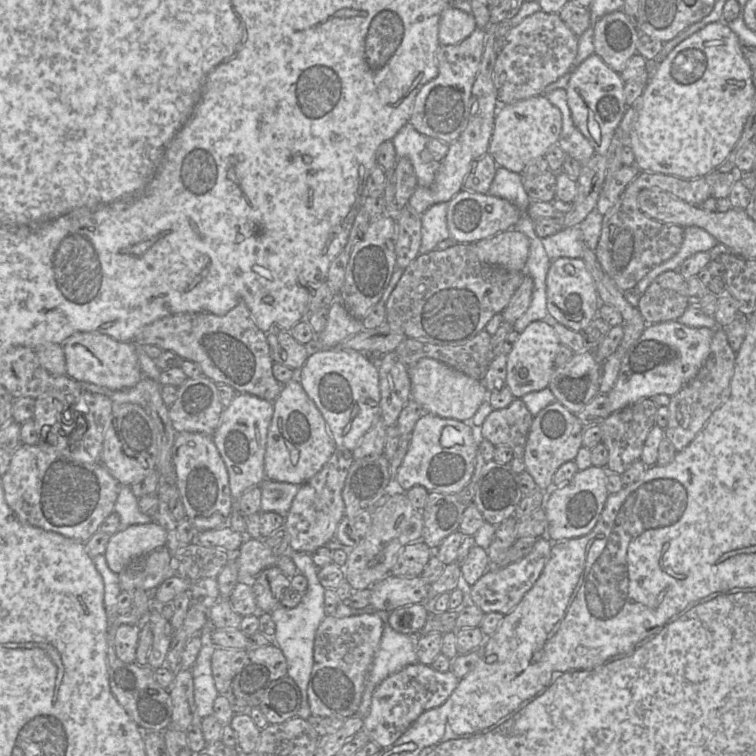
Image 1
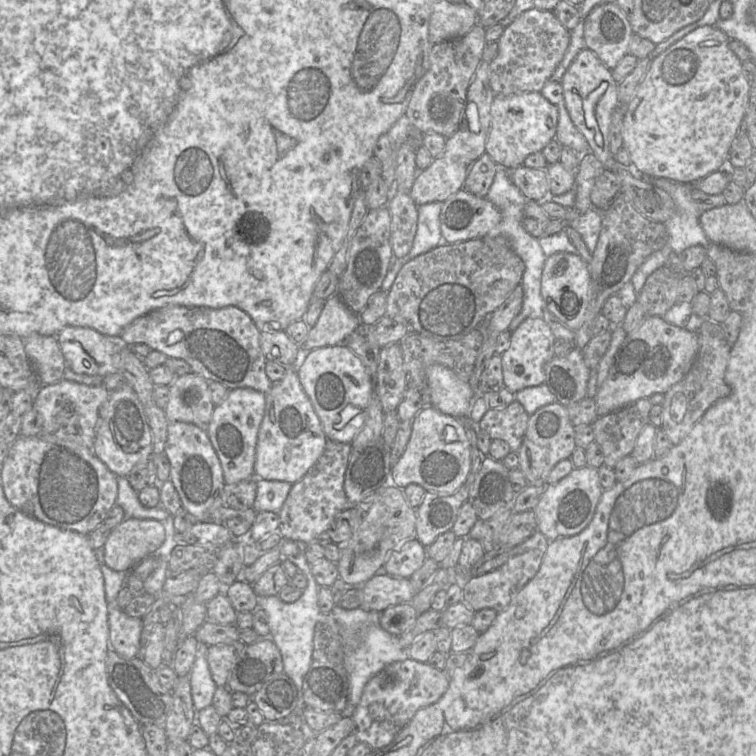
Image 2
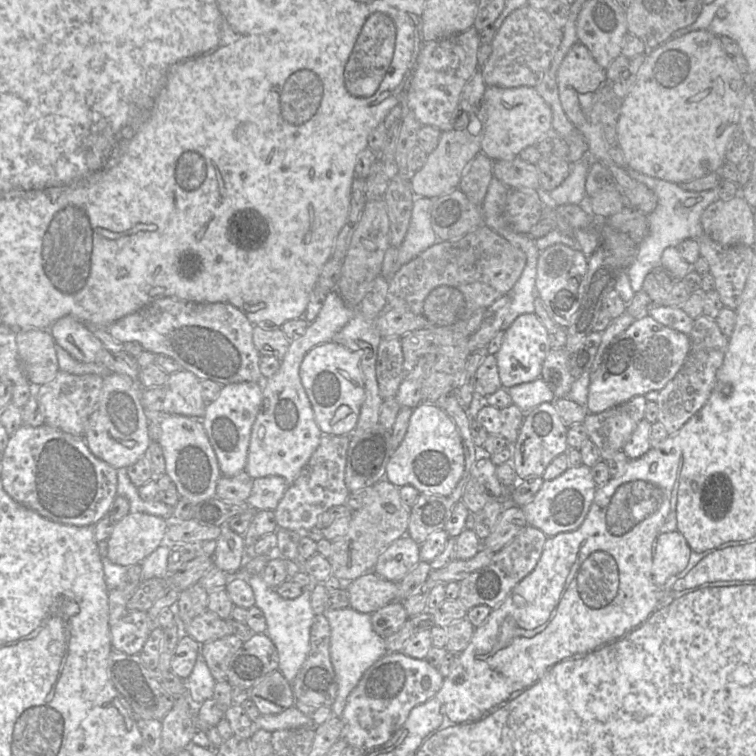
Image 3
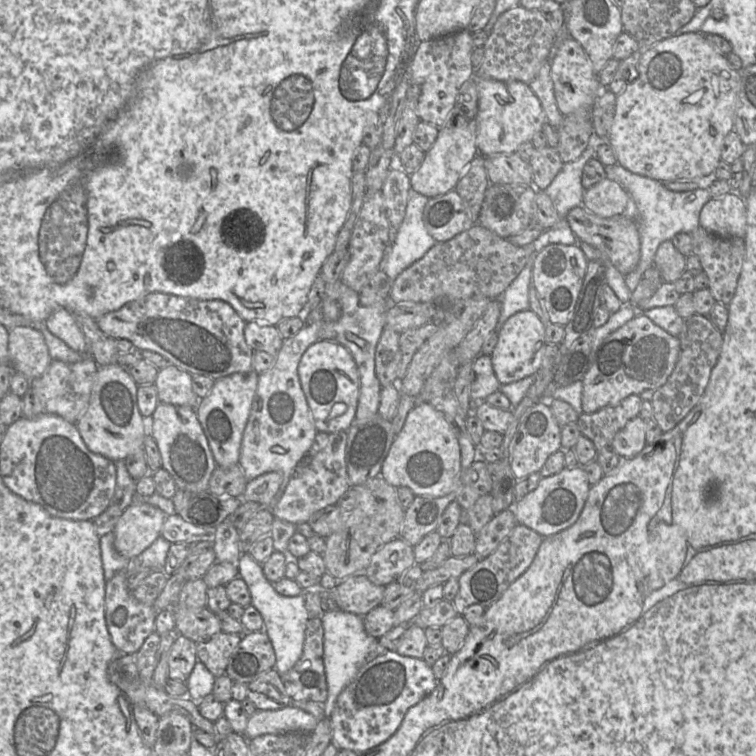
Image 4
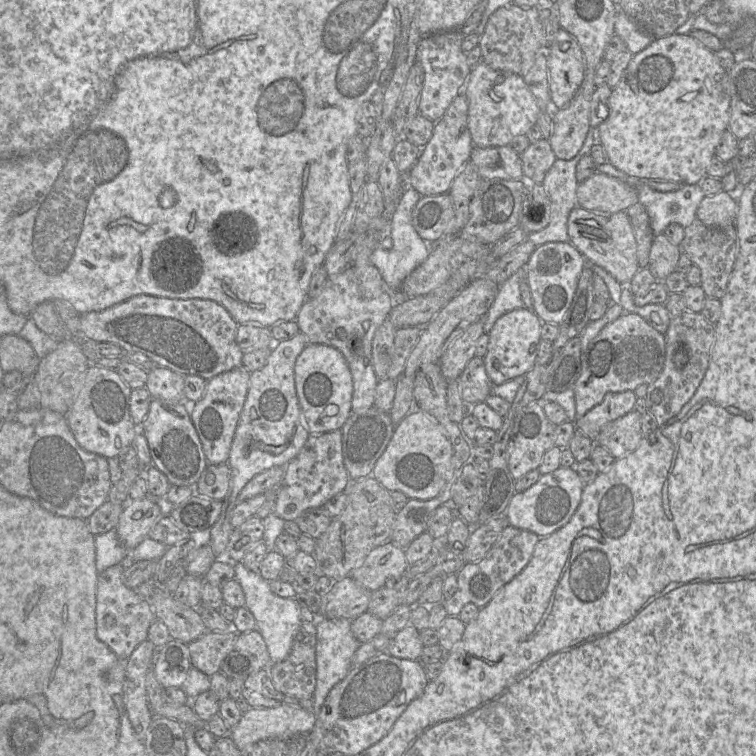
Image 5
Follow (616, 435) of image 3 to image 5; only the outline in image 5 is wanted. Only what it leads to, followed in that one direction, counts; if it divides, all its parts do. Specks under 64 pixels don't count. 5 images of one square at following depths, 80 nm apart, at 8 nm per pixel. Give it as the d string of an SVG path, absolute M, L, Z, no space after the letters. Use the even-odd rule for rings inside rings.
M631 390L607 393L600 404L576 419L576 429L596 443L601 430L607 424L634 410L636 399L636 394Z

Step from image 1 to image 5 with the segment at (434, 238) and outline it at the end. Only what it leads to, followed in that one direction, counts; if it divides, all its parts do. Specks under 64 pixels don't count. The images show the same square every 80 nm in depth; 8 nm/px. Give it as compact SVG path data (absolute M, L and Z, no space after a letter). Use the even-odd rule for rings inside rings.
M405 188L399 204L391 217L390 235L393 239L391 249L377 247L370 256L370 262L380 271L388 288L400 290L405 278L421 265L431 252L430 244L417 233L412 223L412 211L421 198L421 194L414 188Z

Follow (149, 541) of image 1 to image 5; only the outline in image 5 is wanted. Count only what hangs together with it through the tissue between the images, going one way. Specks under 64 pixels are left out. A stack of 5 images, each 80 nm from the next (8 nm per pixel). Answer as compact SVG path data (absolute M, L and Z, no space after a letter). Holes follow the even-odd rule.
M144 497L140 499L128 500L124 506L124 510L120 515L116 531L123 546L128 550L133 550L144 539L148 537L150 529L162 516L159 505L156 503L157 497Z

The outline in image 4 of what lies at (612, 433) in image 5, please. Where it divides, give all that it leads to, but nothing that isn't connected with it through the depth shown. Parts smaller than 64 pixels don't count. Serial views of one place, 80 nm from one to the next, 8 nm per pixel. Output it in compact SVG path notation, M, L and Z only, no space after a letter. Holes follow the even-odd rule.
M638 415L615 435L611 448L621 458L631 458L639 454L646 444L645 420Z

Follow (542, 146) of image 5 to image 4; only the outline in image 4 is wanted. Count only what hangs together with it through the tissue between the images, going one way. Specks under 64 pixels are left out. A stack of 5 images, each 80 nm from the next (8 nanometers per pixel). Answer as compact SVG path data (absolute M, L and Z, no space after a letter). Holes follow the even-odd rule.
M550 146L535 149L529 164L532 168L532 184L542 191L551 184L563 166L557 150Z

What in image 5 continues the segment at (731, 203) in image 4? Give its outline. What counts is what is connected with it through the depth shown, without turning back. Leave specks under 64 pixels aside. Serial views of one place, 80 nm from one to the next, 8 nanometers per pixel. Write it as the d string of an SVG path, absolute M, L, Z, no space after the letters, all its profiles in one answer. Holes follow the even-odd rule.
M721 191L705 196L696 214L708 226L725 227L735 224L737 213L737 200L729 192Z

